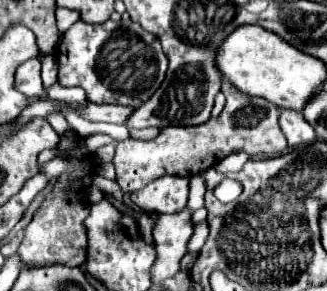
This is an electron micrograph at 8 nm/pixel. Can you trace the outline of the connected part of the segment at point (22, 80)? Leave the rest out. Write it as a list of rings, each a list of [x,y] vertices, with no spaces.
[[[30,58],[16,70],[16,88],[26,96],[40,96],[44,92],[40,80],[40,60]]]

